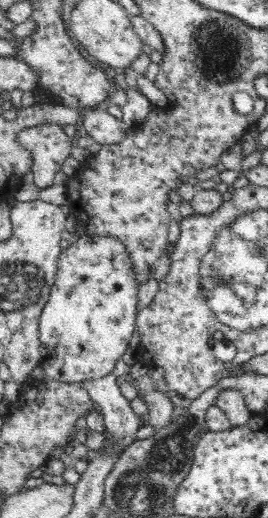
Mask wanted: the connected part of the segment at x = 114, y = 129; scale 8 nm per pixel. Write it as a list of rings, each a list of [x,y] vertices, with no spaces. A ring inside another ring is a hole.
[[[99,109],[89,110],[84,116],[83,126],[87,135],[93,138],[98,144],[120,144],[126,140],[130,127],[119,118]]]

